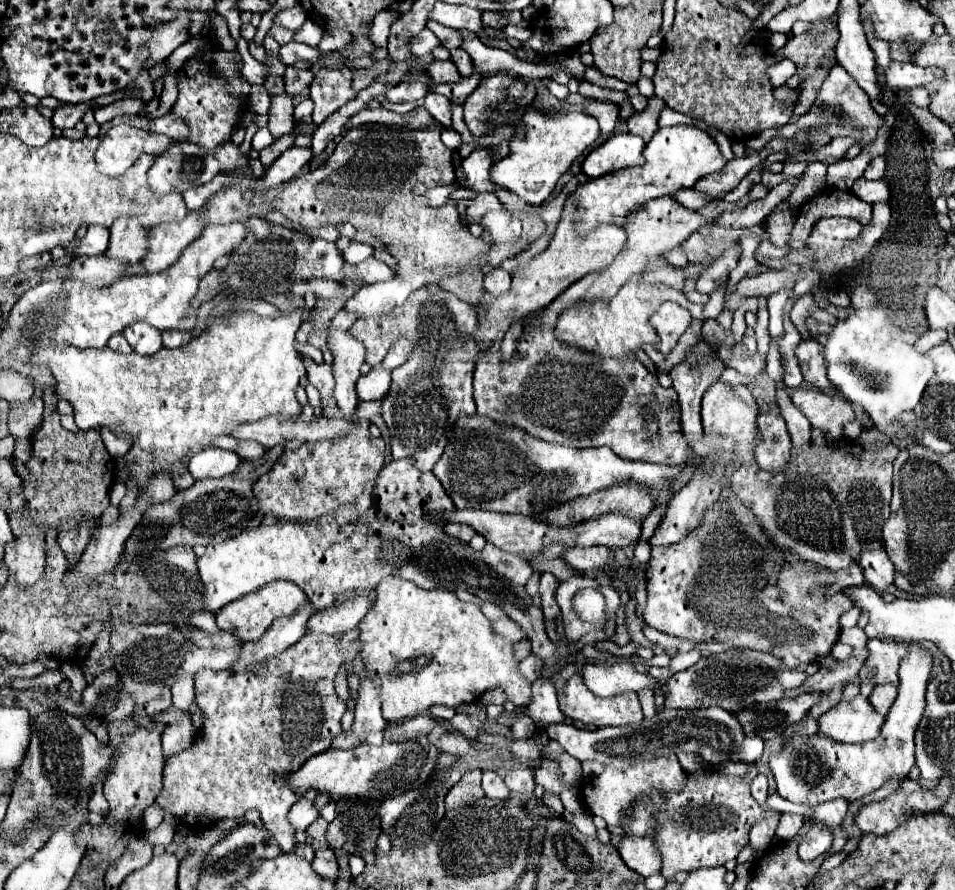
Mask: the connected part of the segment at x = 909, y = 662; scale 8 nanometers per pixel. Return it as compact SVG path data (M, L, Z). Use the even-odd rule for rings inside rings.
M912 646L900 664L898 698L886 716L882 732L876 740L864 744L840 744L828 736L814 734L806 742L786 742L782 750L770 756L770 770L784 800L818 806L842 796L844 800L860 800L878 790L886 780L908 776L914 766L914 732L924 710L924 692L932 672L932 654L926 646Z

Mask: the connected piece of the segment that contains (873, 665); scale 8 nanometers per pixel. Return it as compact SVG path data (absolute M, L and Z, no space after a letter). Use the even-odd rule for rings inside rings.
M868 640L870 656L862 668L862 676L874 684L898 684L898 664L906 656L906 644Z

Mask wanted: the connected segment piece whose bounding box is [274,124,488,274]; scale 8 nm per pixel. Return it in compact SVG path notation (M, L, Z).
M364 124L346 132L332 156L320 168L290 180L274 198L276 210L282 212L290 222L304 228L320 228L328 224L338 226L342 222L350 222L356 230L372 232L384 244L386 252L398 260L400 274L414 272L418 266L428 268L452 262L468 262L486 252L488 244L470 234L468 226L462 224L454 202L446 202L440 208L430 208L424 200L420 200L422 190L428 190L432 184L440 184L440 174L444 174L442 184L454 182L456 176L450 156L452 150L440 142L440 128L412 130L384 124Z

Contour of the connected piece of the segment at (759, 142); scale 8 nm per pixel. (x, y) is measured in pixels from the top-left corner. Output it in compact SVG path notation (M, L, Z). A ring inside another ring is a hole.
M780 127L773 129L766 129L756 136L752 136L745 141L747 148L754 150L761 150L763 146L769 141L770 137L775 135Z

